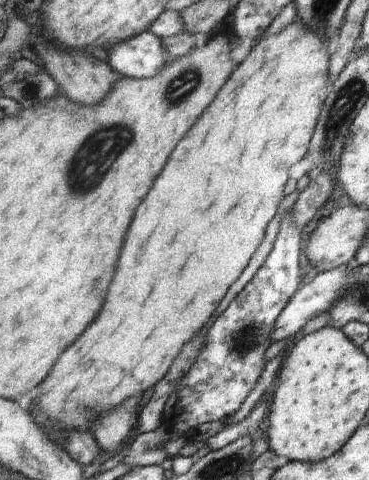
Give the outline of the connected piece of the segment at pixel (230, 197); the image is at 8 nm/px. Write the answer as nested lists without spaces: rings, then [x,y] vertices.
[[[298,18],[278,33],[262,34],[246,54],[246,59],[235,65],[232,73],[218,88],[210,107],[206,107],[202,111],[200,119],[196,119],[196,123],[188,129],[188,133],[176,143],[162,173],[154,179],[154,189],[150,189],[150,197],[146,197],[146,201],[142,201],[142,205],[138,205],[138,217],[134,217],[134,225],[130,225],[130,237],[126,237],[126,249],[122,249],[122,265],[118,265],[118,277],[114,277],[114,285],[110,285],[110,301],[106,301],[106,309],[102,309],[102,317],[98,317],[98,321],[94,321],[94,325],[90,325],[90,329],[58,359],[58,365],[54,367],[54,373],[50,373],[50,377],[46,379],[42,393],[31,403],[32,409],[29,411],[33,418],[64,449],[65,435],[70,430],[88,432],[89,425],[100,411],[115,408],[114,405],[121,404],[126,397],[129,398],[136,394],[147,395],[149,392],[146,388],[158,383],[166,375],[172,360],[179,354],[180,347],[186,341],[189,342],[190,337],[195,335],[206,323],[220,299],[224,297],[224,293],[228,291],[230,284],[238,279],[238,275],[246,267],[248,259],[252,257],[252,253],[256,251],[256,247],[262,241],[266,225],[276,213],[278,202],[283,197],[284,183],[289,178],[288,168],[294,163],[298,163],[307,152],[313,127],[319,116],[319,109],[331,85],[328,68],[329,51],[333,48],[332,43],[329,45],[328,40],[322,36],[319,37]]]

